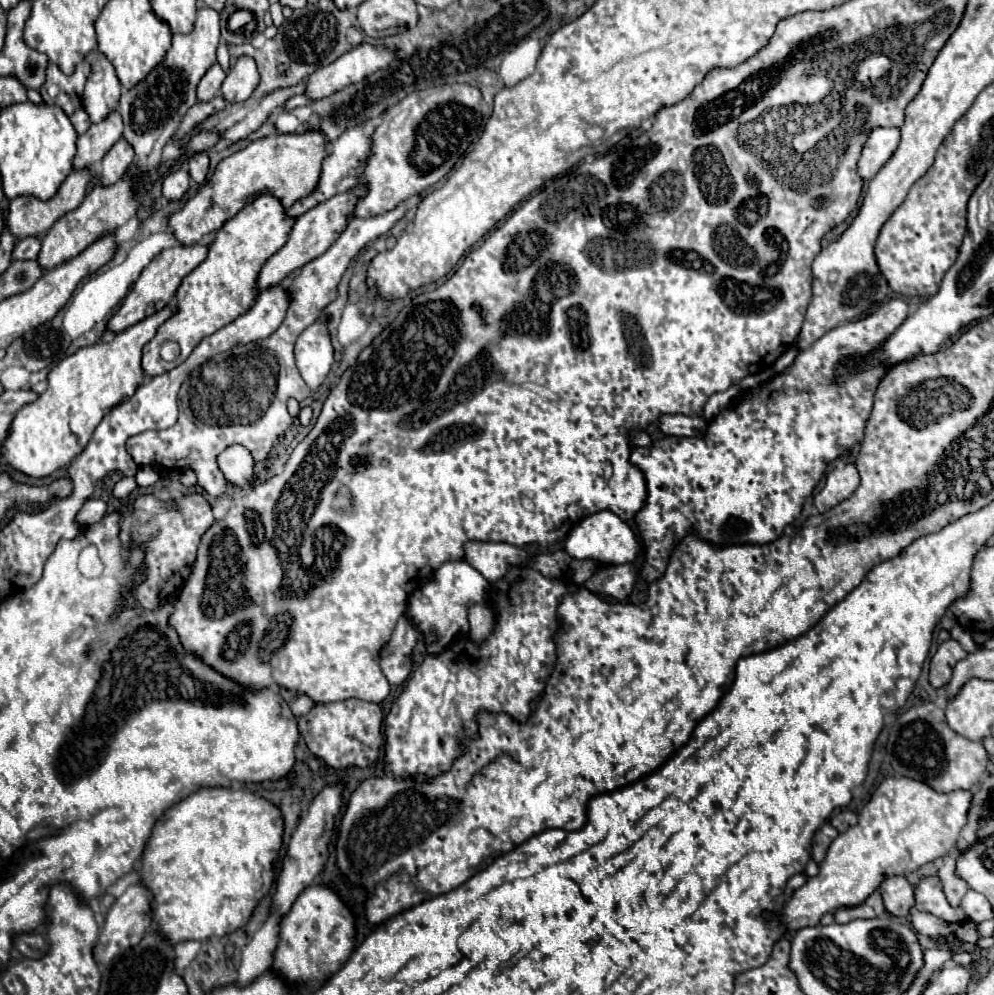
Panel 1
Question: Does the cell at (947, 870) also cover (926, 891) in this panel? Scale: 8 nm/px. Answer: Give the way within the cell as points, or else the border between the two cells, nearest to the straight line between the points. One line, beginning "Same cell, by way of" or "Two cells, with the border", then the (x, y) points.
Two cells, with the border (939, 877), (948, 903), (955, 908), (960, 906)

